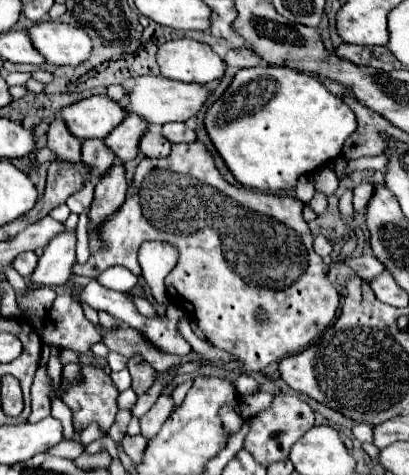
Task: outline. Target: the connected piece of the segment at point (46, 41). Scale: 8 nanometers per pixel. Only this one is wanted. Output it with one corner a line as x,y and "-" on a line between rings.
38,22
28,30
34,46
50,64
78,66
88,60
92,52
90,36
64,22

